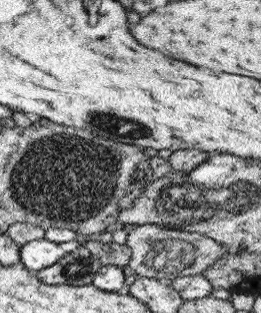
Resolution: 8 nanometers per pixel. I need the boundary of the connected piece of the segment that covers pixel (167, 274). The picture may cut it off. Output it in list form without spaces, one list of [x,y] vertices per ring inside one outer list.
[[[136,225],[127,228],[125,245],[129,248],[128,266],[137,277],[162,280],[200,274],[206,267],[218,264],[227,248],[219,242],[198,233],[165,229],[158,225]]]

